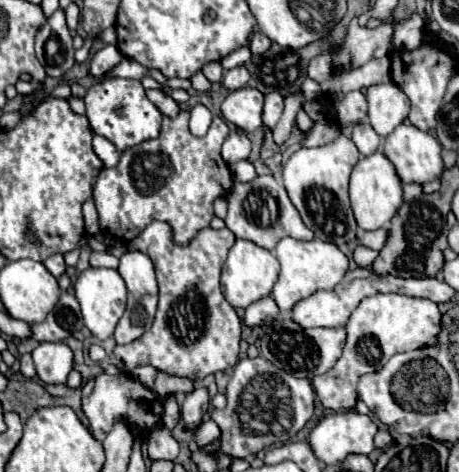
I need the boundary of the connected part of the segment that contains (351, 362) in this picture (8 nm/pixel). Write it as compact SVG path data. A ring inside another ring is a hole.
M375 294L365 298L347 322L347 342L337 364L313 378L313 388L321 404L329 410L351 410L357 402L357 380L367 372L379 370L393 354L423 348L441 330L441 312L433 300L411 298L405 294Z

